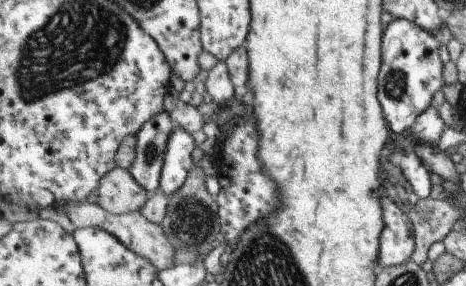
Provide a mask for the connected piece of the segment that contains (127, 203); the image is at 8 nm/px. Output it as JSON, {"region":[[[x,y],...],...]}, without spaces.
{"region":[[[117,166],[103,175],[92,200],[109,213],[126,214],[140,211],[150,196],[129,169]]]}

